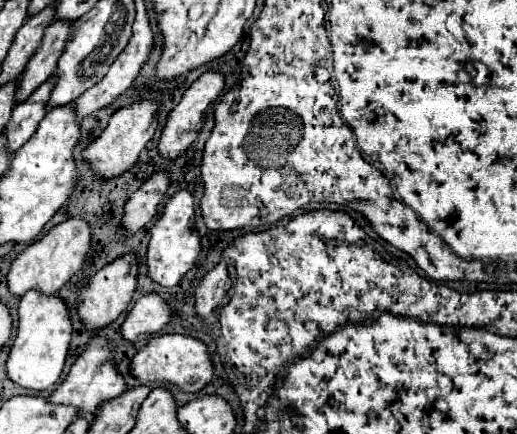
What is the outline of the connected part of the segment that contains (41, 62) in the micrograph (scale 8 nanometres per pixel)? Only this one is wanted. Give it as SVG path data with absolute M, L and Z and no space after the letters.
M57 21L45 31L45 39L35 55L29 59L23 75L21 87L17 87L17 101L25 101L45 79L49 79L57 67L57 61L69 39L69 31L75 21Z

